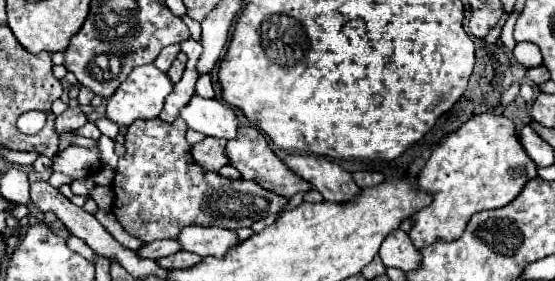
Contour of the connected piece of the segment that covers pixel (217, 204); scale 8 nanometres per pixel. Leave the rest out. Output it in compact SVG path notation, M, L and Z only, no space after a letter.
M160 117L138 119L126 129L126 153L118 161L112 183L112 213L126 233L150 243L156 239L176 239L188 225L240 229L250 227L270 213L278 215L282 211L288 199L262 189L254 181L232 181L196 165L188 155L186 129L184 121L166 123Z

